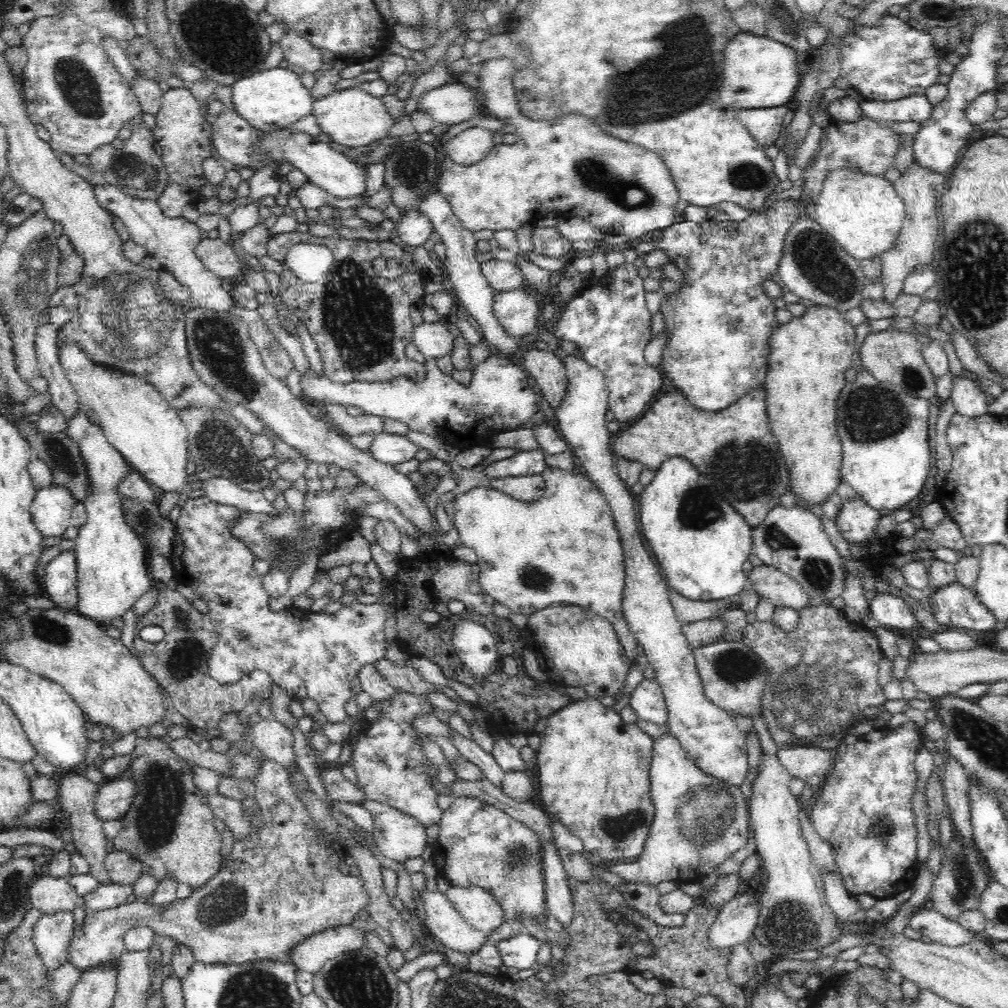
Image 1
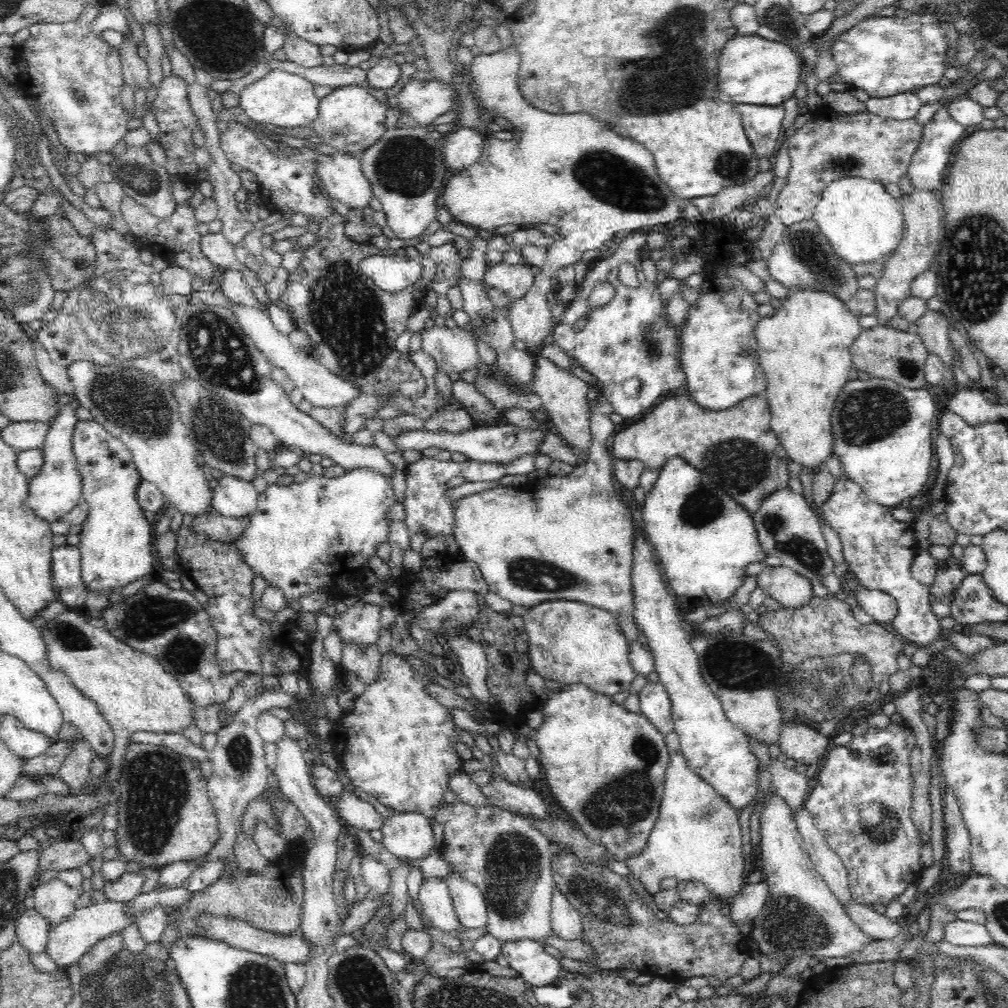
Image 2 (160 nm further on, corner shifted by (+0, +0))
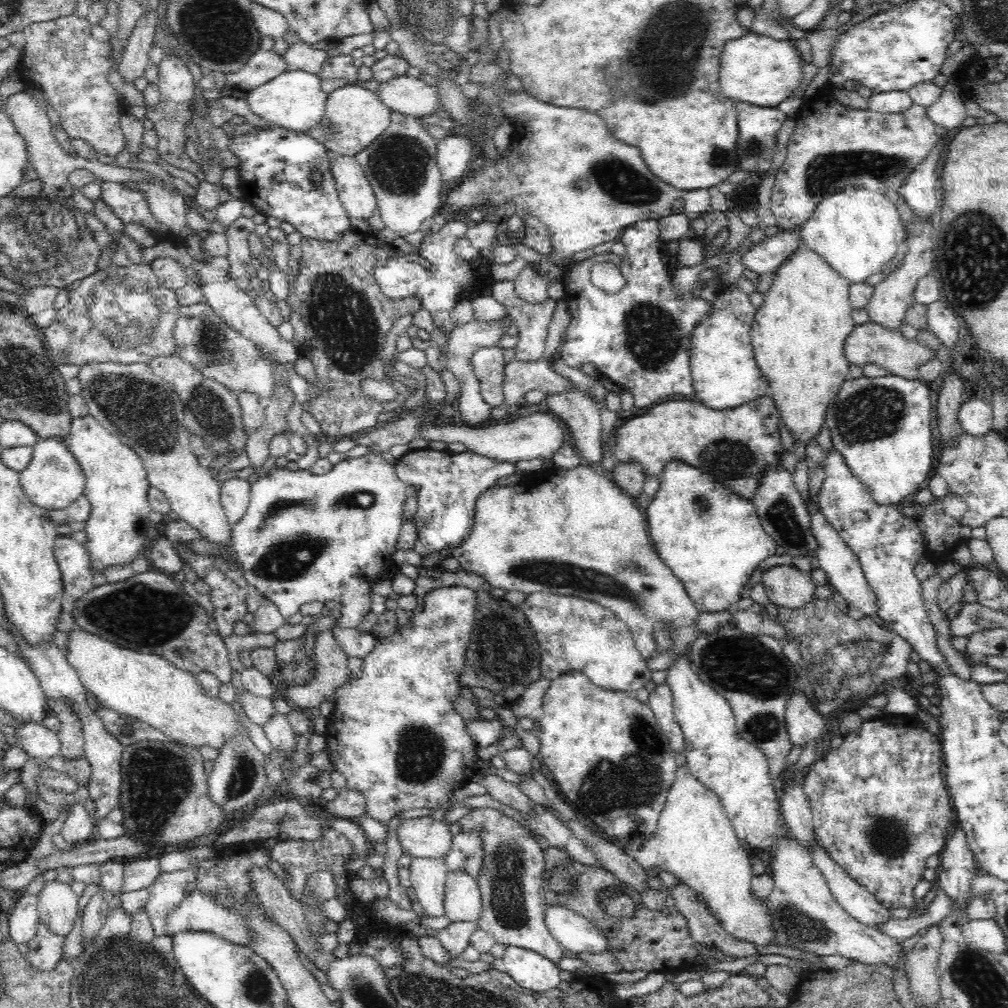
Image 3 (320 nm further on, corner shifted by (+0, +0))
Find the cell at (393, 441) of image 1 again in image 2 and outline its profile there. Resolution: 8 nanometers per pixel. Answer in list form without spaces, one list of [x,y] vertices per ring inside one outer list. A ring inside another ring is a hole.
[[[477,423],[477,425],[459,434],[422,429],[400,434],[392,440],[401,448],[401,453],[405,450],[418,450],[421,452],[425,448],[432,447],[449,450],[450,452],[460,452],[460,454],[468,456],[469,459],[480,462],[502,464],[510,462],[510,460],[516,460],[518,456],[524,456],[524,454],[537,454],[536,450],[538,450],[538,444],[540,444],[542,438],[544,438],[544,433],[540,429],[524,429],[524,427],[518,427],[518,424],[513,425],[512,423],[494,426]]]

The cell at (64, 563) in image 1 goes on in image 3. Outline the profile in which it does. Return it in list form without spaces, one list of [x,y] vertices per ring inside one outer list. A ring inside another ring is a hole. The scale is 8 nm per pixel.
[[[70,534],[60,535],[55,541],[55,558],[66,594],[77,600],[92,590],[93,571],[83,544],[76,542]]]

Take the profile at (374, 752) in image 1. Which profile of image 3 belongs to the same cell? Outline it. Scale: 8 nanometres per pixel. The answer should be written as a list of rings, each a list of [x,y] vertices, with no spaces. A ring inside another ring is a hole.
[[[445,586],[441,589],[431,590],[425,596],[425,604],[423,610],[413,614],[402,628],[398,628],[394,632],[394,636],[386,636],[386,638],[377,639],[372,652],[369,652],[364,658],[360,667],[360,676],[349,676],[346,684],[339,686],[334,693],[333,703],[334,709],[331,712],[327,722],[327,729],[323,734],[325,737],[325,750],[329,754],[330,761],[334,765],[334,770],[343,774],[347,780],[346,787],[357,790],[366,797],[366,810],[370,818],[375,818],[378,822],[386,825],[400,812],[406,810],[416,810],[416,808],[430,808],[431,810],[439,810],[442,804],[446,803],[449,798],[454,795],[454,791],[463,788],[472,781],[472,776],[478,771],[476,762],[476,743],[470,738],[470,733],[466,729],[466,720],[460,716],[452,705],[452,700],[458,698],[460,694],[460,674],[464,670],[464,652],[468,646],[468,638],[472,632],[472,618],[476,612],[476,597],[472,589],[465,586]]]

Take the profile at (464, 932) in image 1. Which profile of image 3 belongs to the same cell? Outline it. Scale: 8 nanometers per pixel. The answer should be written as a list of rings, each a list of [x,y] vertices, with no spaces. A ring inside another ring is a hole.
[[[411,858],[408,862],[411,886],[417,894],[417,902],[429,917],[445,916],[445,882],[450,871],[442,860],[435,858]]]

